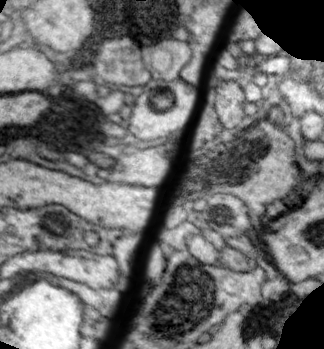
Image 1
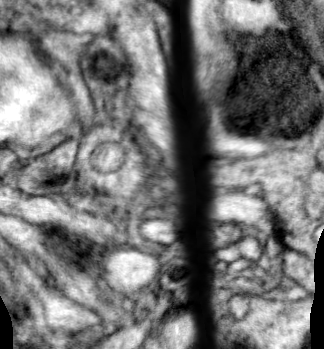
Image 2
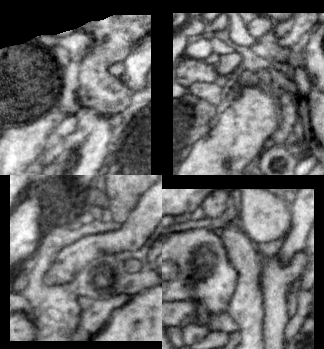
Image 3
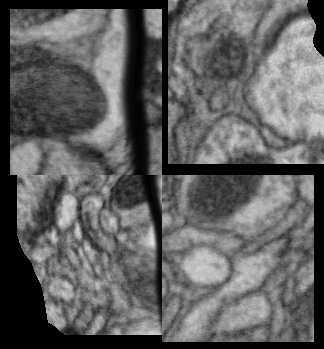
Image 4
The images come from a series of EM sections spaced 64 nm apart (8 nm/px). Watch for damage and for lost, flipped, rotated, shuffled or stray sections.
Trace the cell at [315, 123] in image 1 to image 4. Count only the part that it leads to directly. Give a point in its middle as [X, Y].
[60, 289]

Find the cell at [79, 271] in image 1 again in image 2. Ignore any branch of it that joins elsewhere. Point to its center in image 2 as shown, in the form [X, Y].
[61, 50]

